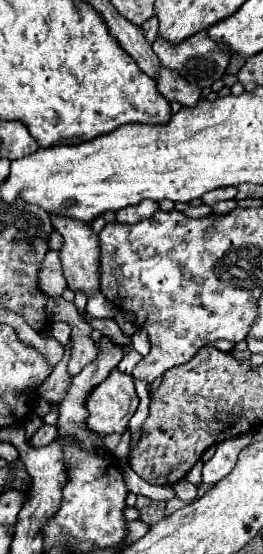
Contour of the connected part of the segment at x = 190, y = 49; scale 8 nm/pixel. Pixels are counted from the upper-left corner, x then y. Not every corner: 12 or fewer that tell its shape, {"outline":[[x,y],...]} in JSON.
{"outline":[[205,31],[177,45],[157,37],[163,67],[201,89],[223,77],[231,53]]}

